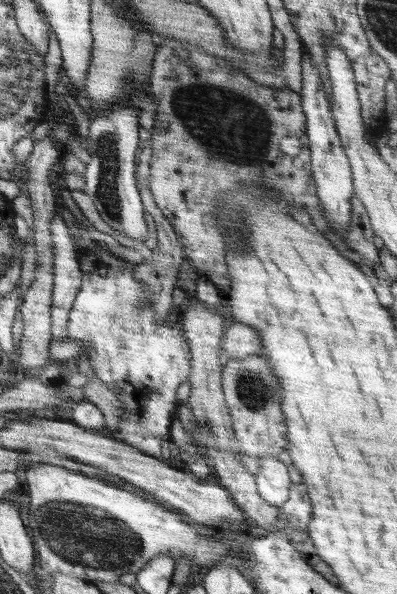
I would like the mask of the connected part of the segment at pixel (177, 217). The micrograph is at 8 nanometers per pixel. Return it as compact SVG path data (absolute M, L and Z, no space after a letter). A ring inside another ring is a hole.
M164 39L162 48L156 53L152 78L152 91L157 97L156 118L151 129L151 183L150 189L157 207L169 220L179 243L185 251L185 258L196 267L198 275L207 277L223 295L230 291L231 277L227 269L227 228L219 224L217 211L225 205L225 195L235 189L251 187L257 183L263 171L263 183L269 189L275 189L275 195L285 199L297 211L303 211L311 217L311 223L327 234L331 229L323 217L321 201L318 197L318 185L310 161L309 133L306 129L306 114L302 109L302 96L288 87L285 89L264 87L253 81L243 71L231 68L222 59L207 55L203 49L183 47L175 39ZM283 139L299 139L299 155L287 155L281 147Z

